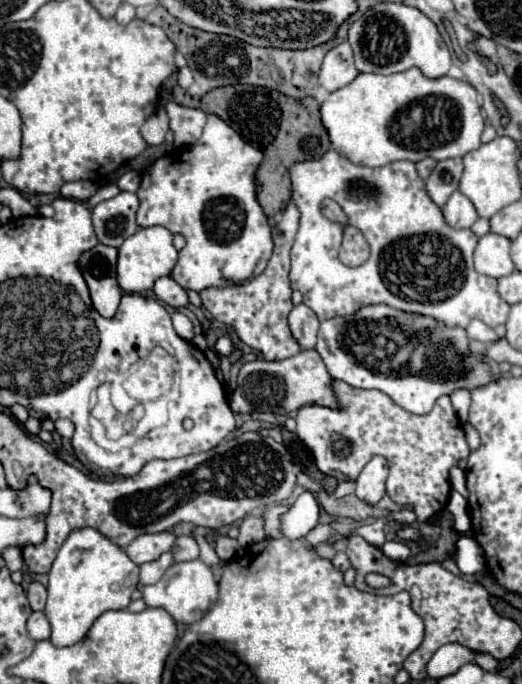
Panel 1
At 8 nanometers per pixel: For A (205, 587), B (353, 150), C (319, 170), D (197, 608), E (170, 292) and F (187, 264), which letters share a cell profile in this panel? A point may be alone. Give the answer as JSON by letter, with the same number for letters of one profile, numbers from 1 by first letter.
{"A":1,"B":2,"C":3,"D":1,"E":4,"F":5}

